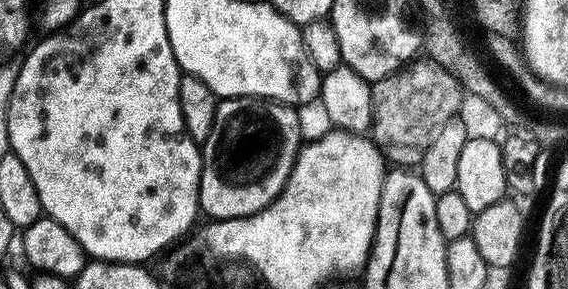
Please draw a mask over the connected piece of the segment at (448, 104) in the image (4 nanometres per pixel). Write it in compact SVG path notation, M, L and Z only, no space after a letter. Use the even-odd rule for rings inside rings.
M426 56L420 58L420 62L412 61L406 68L390 74L388 78L378 79L371 86L373 138L384 147L395 145L426 148L448 124L456 121L459 101L465 98L463 87L448 70L441 68L441 64Z

